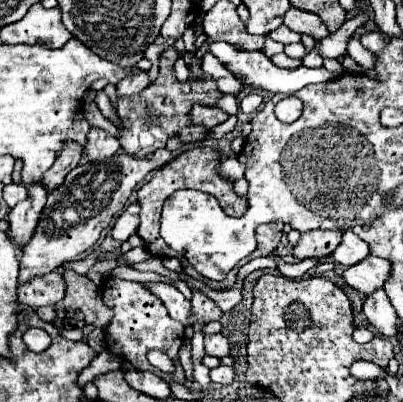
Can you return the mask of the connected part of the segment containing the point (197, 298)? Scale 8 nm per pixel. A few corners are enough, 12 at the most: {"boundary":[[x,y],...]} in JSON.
{"boundary":[[191,290],[195,322],[213,322],[221,310],[201,290]]}

